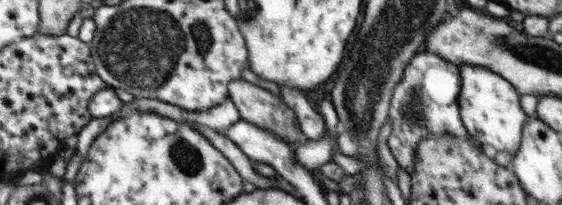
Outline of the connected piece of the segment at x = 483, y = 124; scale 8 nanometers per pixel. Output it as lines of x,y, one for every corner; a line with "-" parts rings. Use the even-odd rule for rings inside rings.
458,65
461,87
458,95
460,116
464,126
481,145
491,145
497,151
509,151
515,155
527,115
519,105
519,92
506,79
484,67

